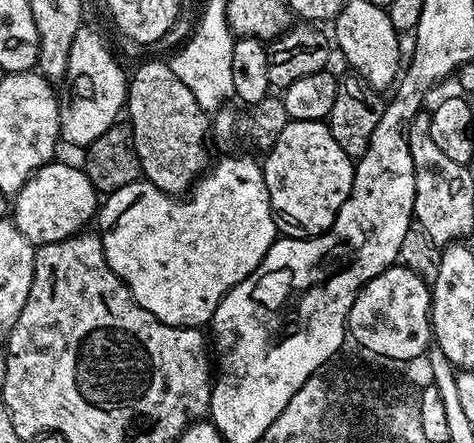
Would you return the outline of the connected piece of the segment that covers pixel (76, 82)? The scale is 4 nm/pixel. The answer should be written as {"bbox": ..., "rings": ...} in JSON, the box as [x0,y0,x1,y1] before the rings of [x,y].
{"bbox":[60,26,128,150],"rings":[[[81,26],[74,32],[74,42],[70,46],[68,63],[68,97],[63,97],[60,106],[60,139],[66,145],[73,144],[80,150],[87,149],[112,124],[121,119],[128,99],[128,80],[126,72],[120,69],[118,61],[112,57],[108,44],[88,26]]]}

